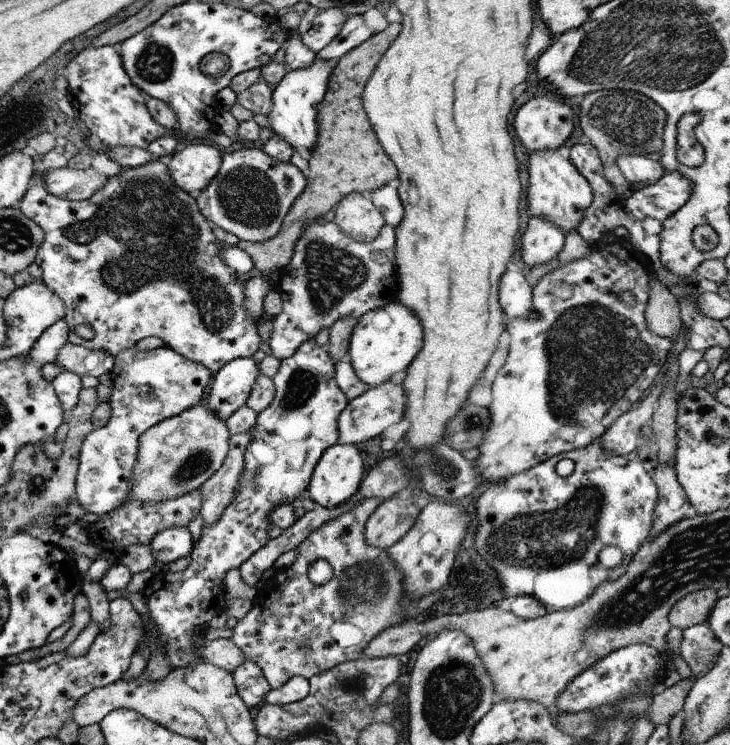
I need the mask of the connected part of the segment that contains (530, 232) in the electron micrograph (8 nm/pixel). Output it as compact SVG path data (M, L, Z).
M531 216L520 240L522 260L530 268L547 263L562 253L564 243L564 232L558 226L546 218Z

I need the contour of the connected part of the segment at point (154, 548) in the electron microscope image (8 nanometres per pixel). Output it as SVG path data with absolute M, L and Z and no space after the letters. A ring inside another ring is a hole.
M186 526L160 530L152 536L149 544L153 559L162 563L188 557L192 552L192 546L192 535Z

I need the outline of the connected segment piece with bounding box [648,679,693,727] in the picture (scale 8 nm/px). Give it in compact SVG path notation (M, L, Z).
M681 679L670 688L661 687L658 689L650 708L648 708L648 720L654 722L656 727L669 724L675 714L681 713L692 685L692 680Z

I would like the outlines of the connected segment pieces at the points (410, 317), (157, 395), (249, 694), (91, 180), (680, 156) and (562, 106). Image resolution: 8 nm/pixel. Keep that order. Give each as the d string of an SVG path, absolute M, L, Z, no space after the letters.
M392 302L380 308L374 308L359 317L354 327L348 354L358 378L368 386L384 384L392 376L406 370L408 364L422 348L422 326L408 308Z
M166 345L147 351L131 348L119 352L114 358L114 368L112 368L110 374L114 381L112 396L108 400L112 416L110 416L106 426L93 429L84 438L78 456L76 475L76 498L78 498L80 506L86 510L86 513L93 512L98 516L107 515L127 501L126 496L130 492L132 468L134 468L134 462L136 462L140 436L148 431L148 428L152 428L163 420L178 416L184 410L200 404L208 384L211 384L212 381L209 368L193 360L188 360Z
M245 660L242 666L236 668L233 677L238 696L253 712L265 702L264 698L273 689L264 678L262 669L252 660Z
M64 167L44 172L44 188L56 196L71 201L88 200L108 182L108 177L94 168L86 170Z
M690 111L678 122L677 159L687 167L698 167L703 164L705 149L698 142L694 130L700 124L700 114Z
M546 93L540 98L528 100L516 114L516 134L520 142L526 146L528 154L538 152L538 150L558 150L570 138L574 130L574 112L572 108L564 102L563 98Z

